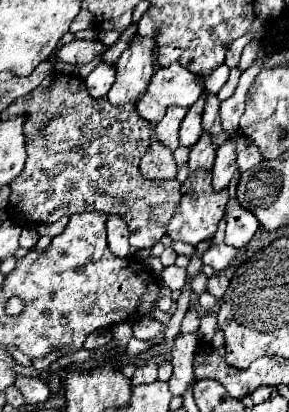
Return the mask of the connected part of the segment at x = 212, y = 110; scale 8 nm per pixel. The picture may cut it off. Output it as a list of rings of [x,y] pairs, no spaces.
[[[204,93],[206,95],[206,107],[202,113],[202,127],[204,131],[212,133],[212,139],[216,141],[216,145],[222,145],[222,141],[228,137],[226,133],[220,133],[220,115],[218,115],[218,107],[220,107],[220,99],[212,93]]]

